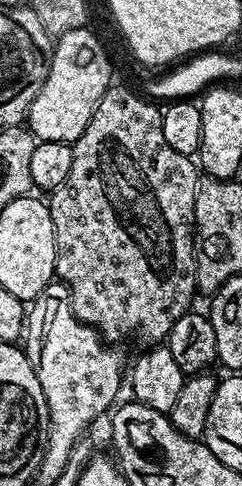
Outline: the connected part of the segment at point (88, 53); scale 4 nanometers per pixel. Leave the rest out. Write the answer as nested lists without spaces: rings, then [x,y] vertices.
[[[88,27],[70,29],[55,40],[52,49],[52,63],[48,66],[48,76],[38,97],[34,97],[26,116],[26,126],[39,142],[62,141],[73,144],[78,137],[82,137],[86,125],[90,125],[90,117],[94,113],[98,101],[102,101],[101,91],[104,90],[108,79],[108,64],[105,60],[109,56],[109,50],[100,44],[99,37]]]

